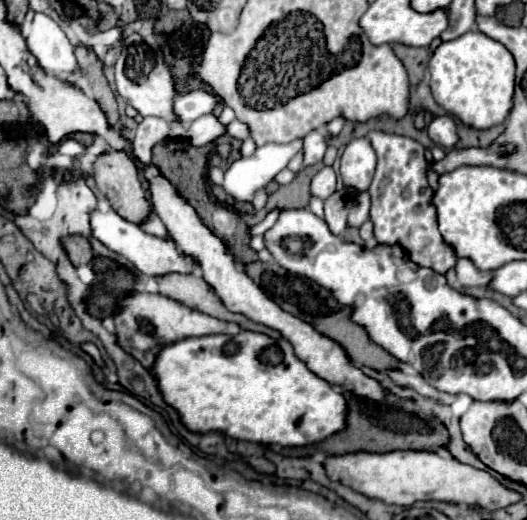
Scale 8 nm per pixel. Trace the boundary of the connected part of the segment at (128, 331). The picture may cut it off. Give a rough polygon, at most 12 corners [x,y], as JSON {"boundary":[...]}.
{"boundary":[[134,292],[114,318],[118,344],[144,368],[190,336],[240,326],[168,296]]}

